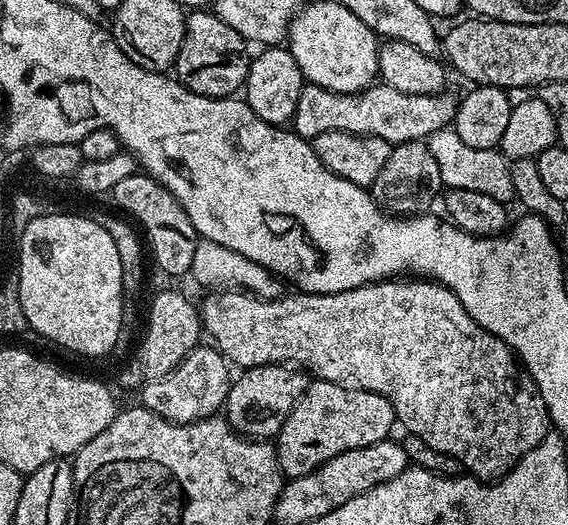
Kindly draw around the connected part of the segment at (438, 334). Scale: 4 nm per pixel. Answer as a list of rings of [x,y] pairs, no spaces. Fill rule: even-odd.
[[[409,281],[369,283],[366,287],[356,287],[350,291],[335,293],[334,295],[307,295],[304,293],[289,295],[289,293],[285,293],[280,299],[260,299],[259,296],[251,295],[248,291],[221,289],[216,293],[206,294],[209,296],[203,301],[200,300],[201,326],[204,334],[208,338],[209,335],[213,338],[210,339],[212,346],[216,347],[234,368],[258,367],[268,363],[293,364],[302,369],[307,369],[310,376],[326,379],[332,383],[356,385],[363,391],[374,391],[383,397],[387,397],[387,401],[391,401],[393,406],[396,422],[400,426],[402,423],[408,434],[427,441],[427,445],[431,445],[431,449],[435,449],[444,455],[450,455],[453,459],[458,459],[468,474],[482,481],[496,481],[505,472],[510,471],[527,453],[531,453],[531,449],[535,449],[545,440],[546,433],[551,430],[545,402],[528,382],[525,382],[526,384],[521,383],[522,372],[515,362],[511,348],[502,339],[498,339],[496,335],[492,335],[487,329],[480,327],[471,317],[471,313],[467,313],[467,309],[463,309],[459,297],[455,297],[455,293],[451,293],[451,289],[442,287],[436,281],[405,282]]]

